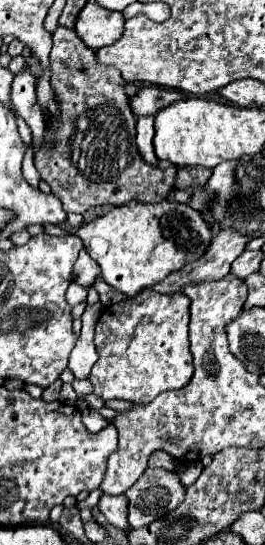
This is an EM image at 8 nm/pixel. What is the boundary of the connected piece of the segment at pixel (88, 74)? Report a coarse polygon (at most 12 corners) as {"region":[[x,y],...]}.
{"region":[[58,25],[62,109],[34,165],[66,213],[170,197],[142,163],[124,79]]}

